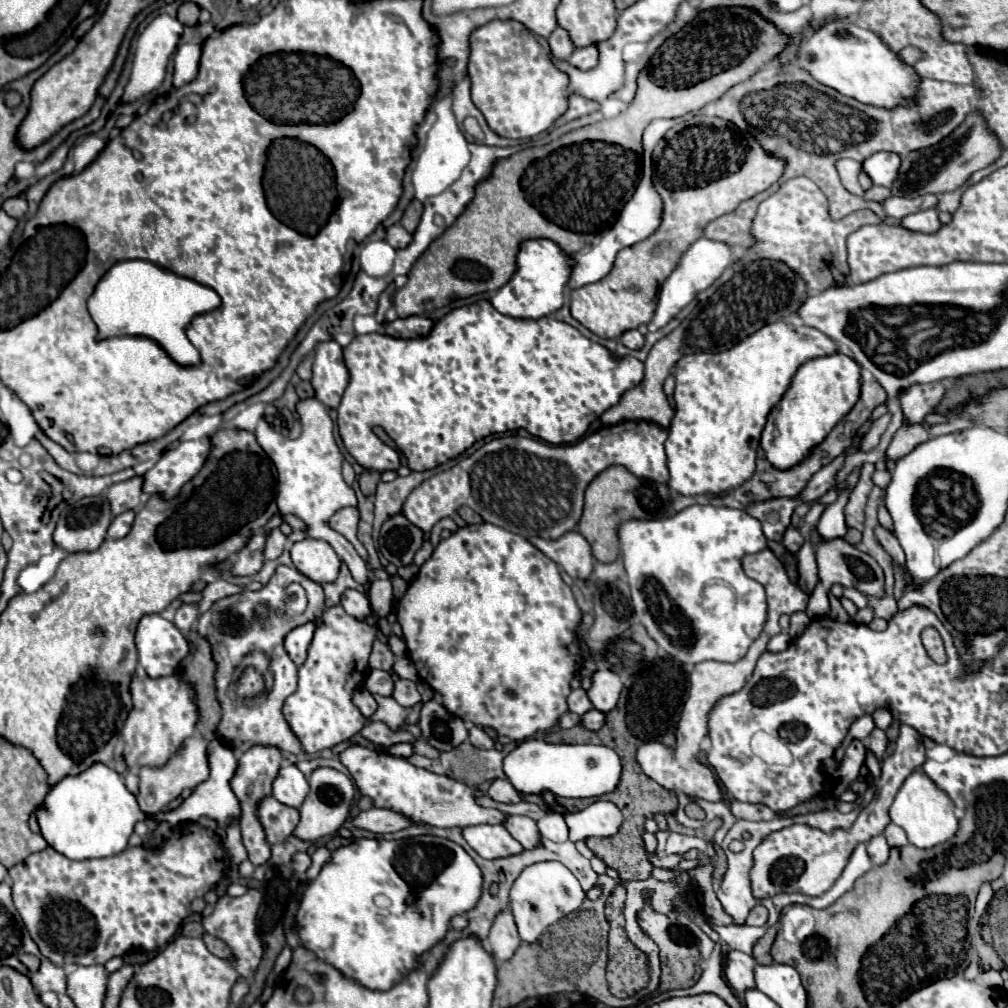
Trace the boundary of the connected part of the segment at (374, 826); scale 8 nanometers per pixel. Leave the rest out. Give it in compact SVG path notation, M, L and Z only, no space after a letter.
M368 809L358 813L352 819L352 825L356 829L366 829L366 831L382 835L382 833L394 833L404 827L410 827L410 821L388 809Z

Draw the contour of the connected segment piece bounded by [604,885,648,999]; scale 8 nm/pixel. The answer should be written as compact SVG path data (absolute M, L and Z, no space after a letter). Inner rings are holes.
M616 887L612 897L608 897L606 901L606 921L610 923L610 933L608 933L608 967L606 967L606 977L608 977L608 987L610 993L614 997L630 997L634 993L638 993L640 989L644 989L648 985L648 961L644 957L644 953L640 953L636 947L632 947L632 943L628 941L626 933L624 933L624 917L622 917L622 909L624 909L624 897L626 897L626 889L624 887Z

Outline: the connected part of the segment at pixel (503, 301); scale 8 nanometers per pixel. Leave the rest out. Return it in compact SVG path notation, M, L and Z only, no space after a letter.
M526 239L520 245L516 263L516 273L502 289L494 293L494 297L490 299L492 305L504 315L528 319L540 319L558 311L564 305L564 287L572 275L572 269L576 267L574 257L550 239Z

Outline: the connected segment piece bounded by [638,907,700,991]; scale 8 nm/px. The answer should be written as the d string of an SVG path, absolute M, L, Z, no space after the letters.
M646 907L638 913L638 925L648 937L654 937L654 943L660 947L662 991L692 987L700 979L700 953L698 953L696 939L692 937L692 933L682 925L678 925L678 931L676 931L676 923L668 915L656 913L650 907Z

